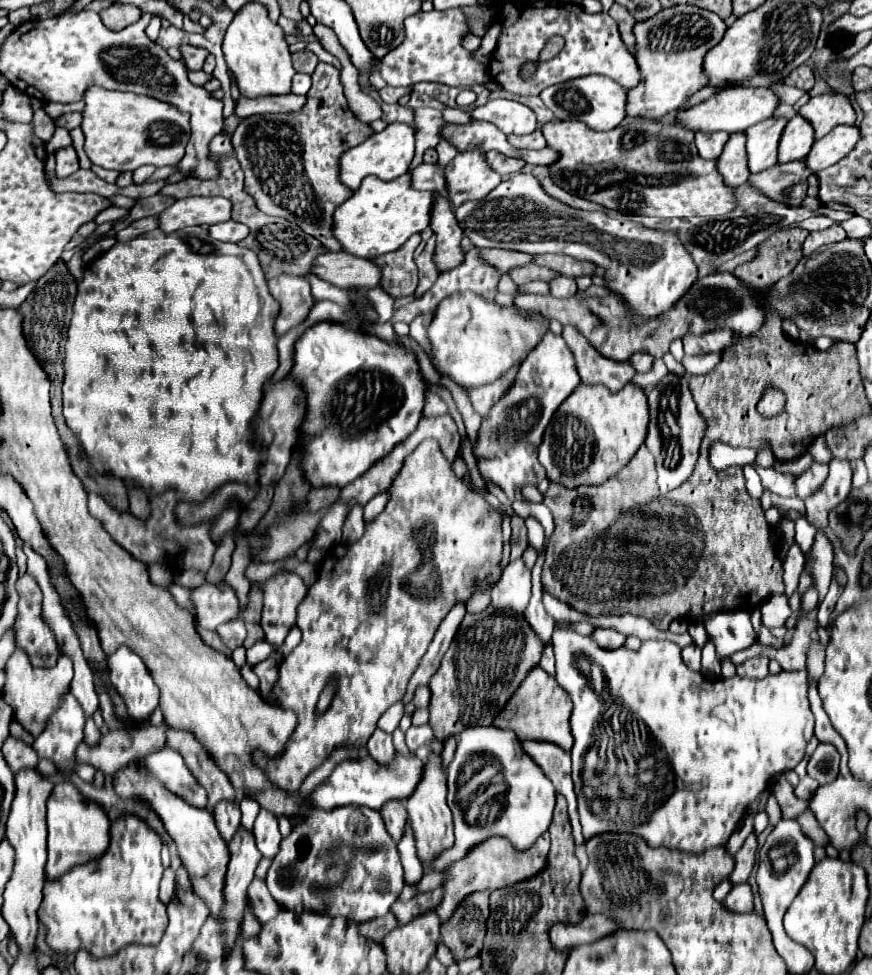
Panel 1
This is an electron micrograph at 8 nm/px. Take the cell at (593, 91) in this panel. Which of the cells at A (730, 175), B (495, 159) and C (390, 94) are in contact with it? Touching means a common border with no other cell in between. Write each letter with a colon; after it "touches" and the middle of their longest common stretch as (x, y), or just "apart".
A: apart
B: apart
C: apart

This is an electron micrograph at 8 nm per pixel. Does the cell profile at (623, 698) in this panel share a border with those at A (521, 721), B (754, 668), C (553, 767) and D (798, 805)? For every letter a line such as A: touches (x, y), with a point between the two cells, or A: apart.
A: touches (571, 710)
B: touches (751, 678)
C: touches (577, 809)
D: touches (773, 777)

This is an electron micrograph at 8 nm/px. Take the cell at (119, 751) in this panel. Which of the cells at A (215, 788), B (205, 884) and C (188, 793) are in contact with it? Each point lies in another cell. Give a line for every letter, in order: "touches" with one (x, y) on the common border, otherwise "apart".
A: touches (166, 736)
B: touches (124, 766)
C: touches (150, 751)

